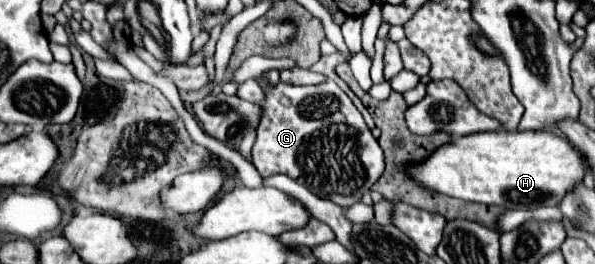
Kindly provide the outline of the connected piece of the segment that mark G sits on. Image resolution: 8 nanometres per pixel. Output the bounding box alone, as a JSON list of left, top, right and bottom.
[253,80,385,208]

